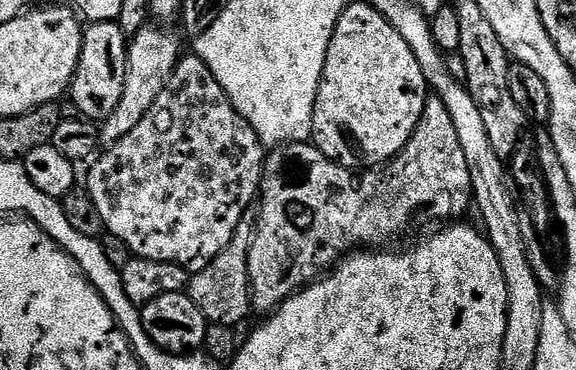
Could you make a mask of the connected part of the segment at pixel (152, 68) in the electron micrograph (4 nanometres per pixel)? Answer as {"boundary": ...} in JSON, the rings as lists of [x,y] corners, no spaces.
{"boundary":[[[144,29],[136,38],[131,38],[128,45],[128,70],[124,76],[124,90],[122,97],[118,99],[118,105],[114,111],[99,126],[99,144],[107,147],[113,145],[118,139],[130,135],[138,123],[150,111],[154,99],[164,89],[164,83],[176,67],[176,62],[181,56],[181,38],[172,33],[166,33],[158,29]]]}

